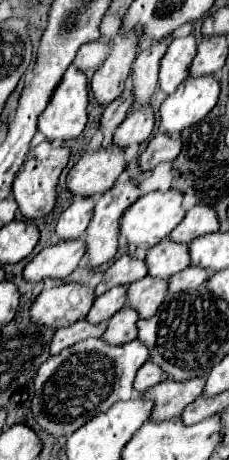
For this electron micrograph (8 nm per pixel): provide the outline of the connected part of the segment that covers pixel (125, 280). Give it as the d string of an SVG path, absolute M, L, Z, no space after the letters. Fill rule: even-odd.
M125 254L103 274L101 282L95 288L95 296L105 294L113 286L129 286L143 276L147 276L147 266L143 266L143 260L131 260L129 254Z

